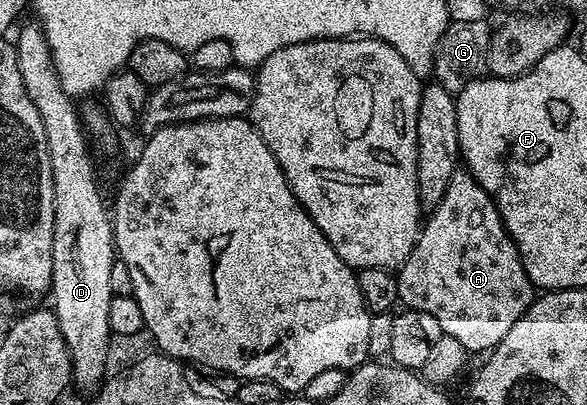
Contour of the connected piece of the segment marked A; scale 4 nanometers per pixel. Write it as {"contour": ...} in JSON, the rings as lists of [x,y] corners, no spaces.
{"contour":[[[457,171],[450,179],[450,187],[446,187],[446,195],[442,195],[442,203],[435,205],[430,210],[432,217],[423,222],[420,238],[416,240],[416,245],[410,251],[410,255],[404,260],[403,265],[400,266],[396,273],[396,282],[398,283],[398,295],[400,296],[399,304],[404,309],[417,309],[426,315],[438,319],[438,327],[441,334],[445,337],[453,337],[458,339],[458,343],[462,343],[462,347],[468,349],[469,354],[481,355],[487,354],[489,351],[495,349],[498,343],[502,343],[502,339],[506,339],[506,331],[510,331],[510,327],[514,327],[514,323],[518,323],[518,319],[522,319],[522,315],[531,307],[534,300],[534,286],[532,280],[526,275],[526,267],[524,266],[524,259],[520,256],[516,240],[508,234],[508,227],[502,223],[500,218],[500,208],[496,206],[496,201],[493,199],[491,193],[484,190],[484,186],[480,185],[476,178],[467,171]]]}

